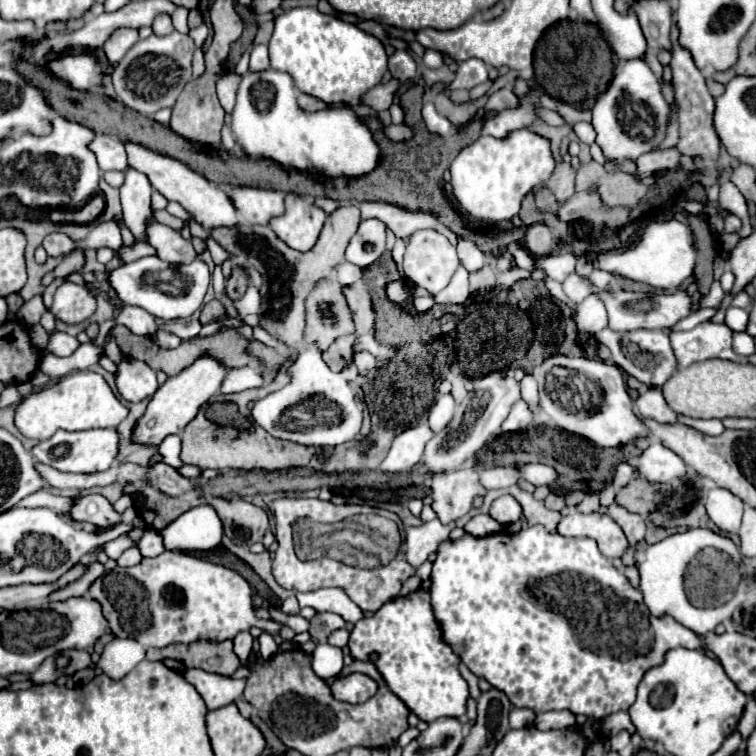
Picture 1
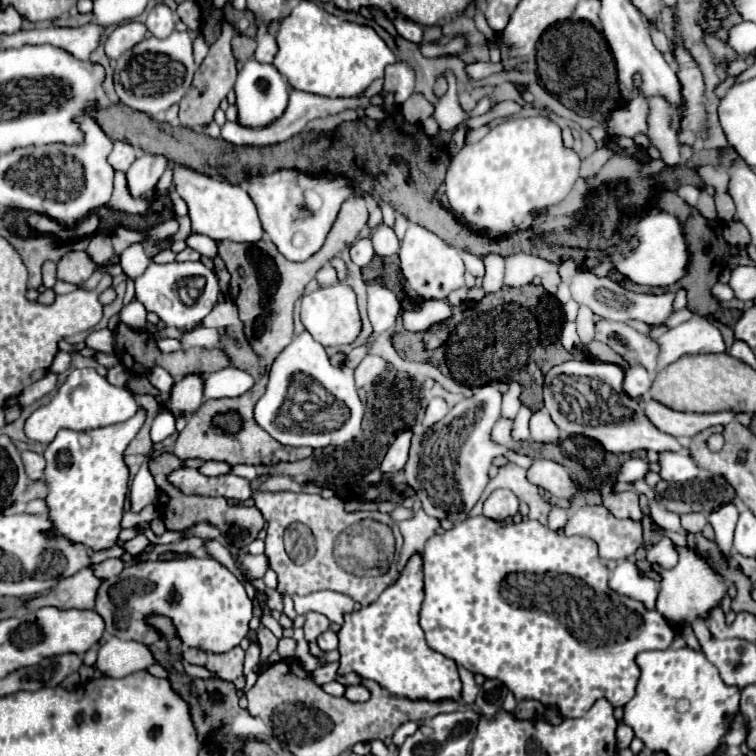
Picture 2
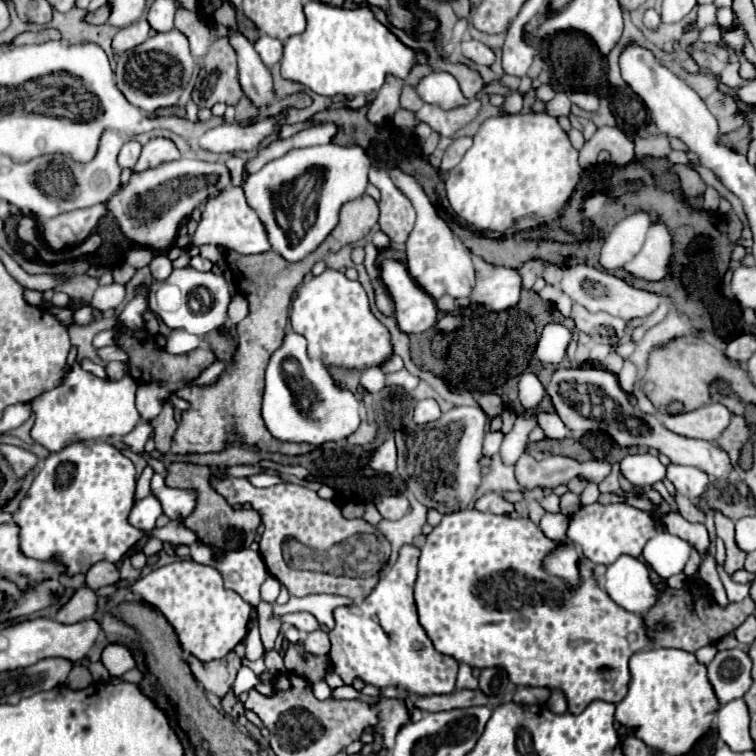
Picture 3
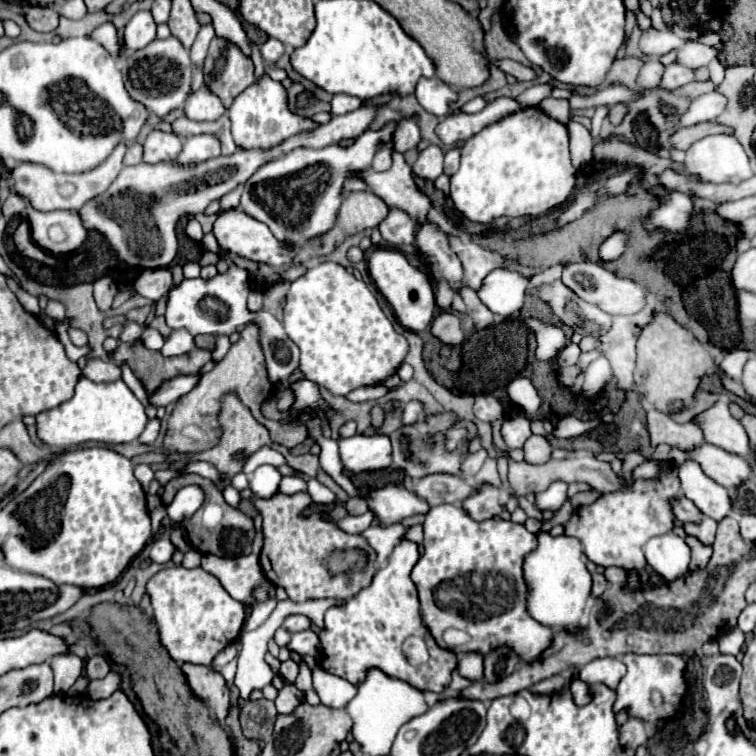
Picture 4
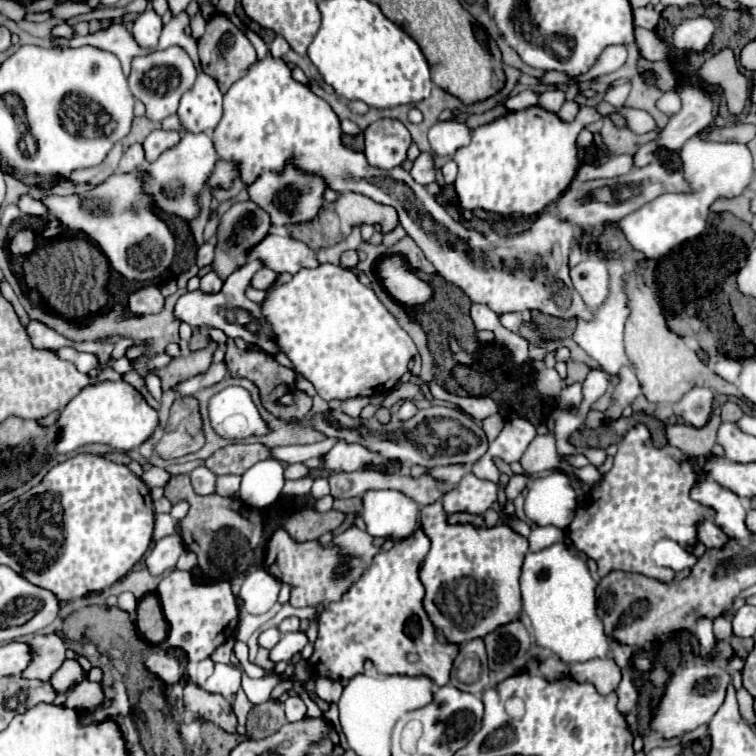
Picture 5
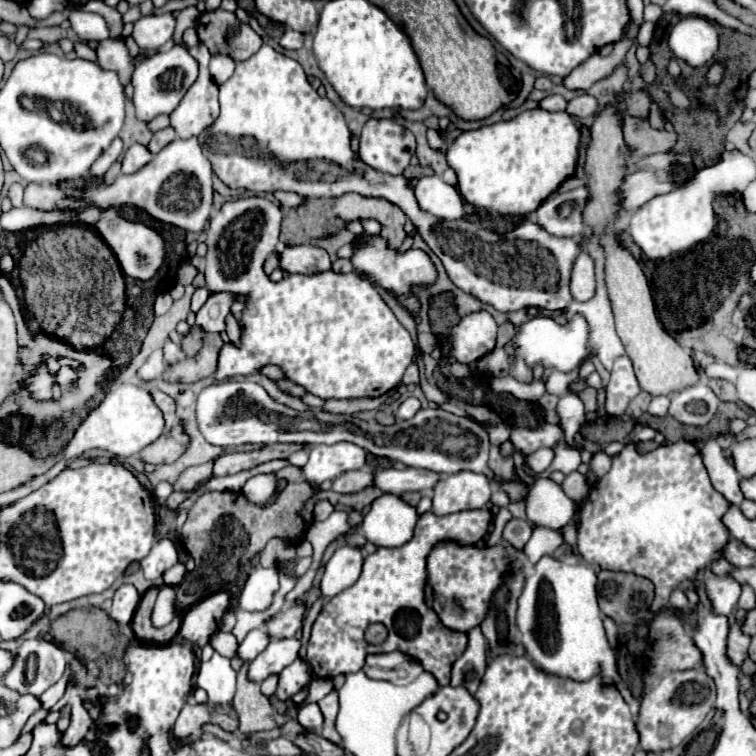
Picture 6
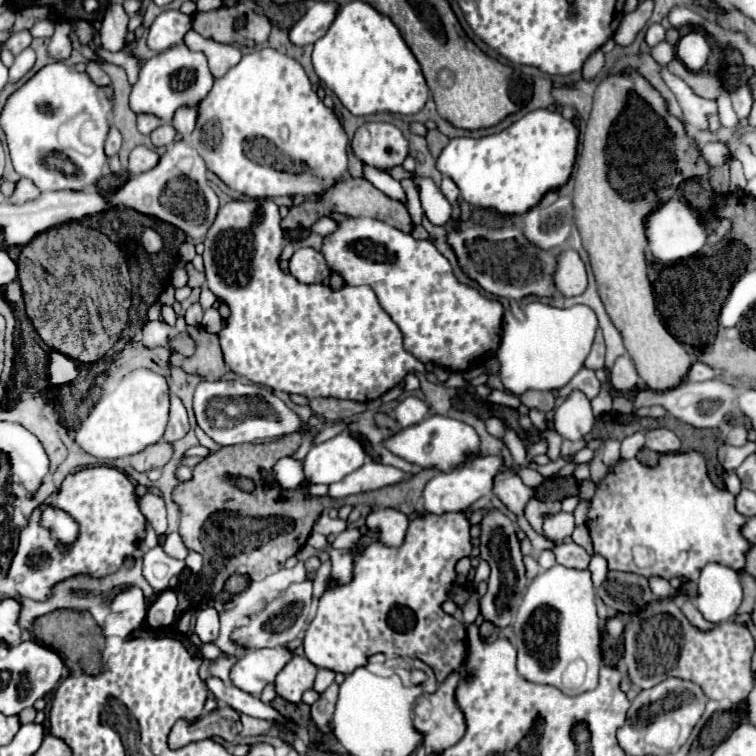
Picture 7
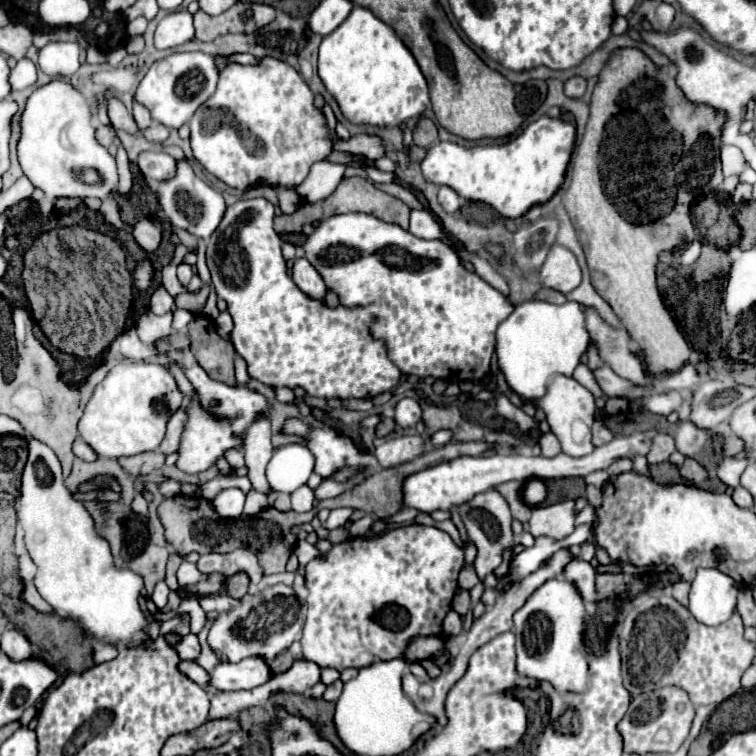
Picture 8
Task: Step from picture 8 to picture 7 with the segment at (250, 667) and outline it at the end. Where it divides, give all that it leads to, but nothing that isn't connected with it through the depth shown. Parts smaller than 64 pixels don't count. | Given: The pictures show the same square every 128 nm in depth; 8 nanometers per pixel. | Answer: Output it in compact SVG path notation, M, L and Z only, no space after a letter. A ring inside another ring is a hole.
M260 648L256 652L246 652L230 668L230 682L248 694L260 694L290 658L292 654L286 648Z

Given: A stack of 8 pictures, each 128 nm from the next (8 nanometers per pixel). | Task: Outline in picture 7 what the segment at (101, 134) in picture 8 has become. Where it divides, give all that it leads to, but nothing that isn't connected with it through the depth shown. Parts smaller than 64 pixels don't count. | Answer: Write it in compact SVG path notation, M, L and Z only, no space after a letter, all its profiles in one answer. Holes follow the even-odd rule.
M112 124L112 126L110 126L110 132L108 132L108 138L106 138L106 144L104 144L104 148L106 148L106 156L110 158L110 156L118 154L120 144L122 144L122 136L120 136L118 128Z

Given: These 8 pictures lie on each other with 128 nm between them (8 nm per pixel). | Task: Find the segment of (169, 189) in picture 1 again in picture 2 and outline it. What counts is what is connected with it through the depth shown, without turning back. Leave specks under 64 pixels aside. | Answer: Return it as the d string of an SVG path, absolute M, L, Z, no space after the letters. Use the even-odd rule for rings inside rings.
M180 168L174 172L174 188L176 194L180 194L190 208L192 230L196 234L210 236L216 242L232 240L232 242L256 244L262 240L262 226L258 220L256 206L240 184L232 184L223 175L207 176L190 168Z

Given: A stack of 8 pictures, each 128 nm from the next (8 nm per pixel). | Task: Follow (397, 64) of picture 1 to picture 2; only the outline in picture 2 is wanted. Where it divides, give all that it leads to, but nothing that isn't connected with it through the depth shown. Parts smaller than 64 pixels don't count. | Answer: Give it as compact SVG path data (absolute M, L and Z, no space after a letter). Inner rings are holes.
M396 62L386 68L384 74L384 92L394 94L396 104L404 104L414 92L414 72L404 62Z

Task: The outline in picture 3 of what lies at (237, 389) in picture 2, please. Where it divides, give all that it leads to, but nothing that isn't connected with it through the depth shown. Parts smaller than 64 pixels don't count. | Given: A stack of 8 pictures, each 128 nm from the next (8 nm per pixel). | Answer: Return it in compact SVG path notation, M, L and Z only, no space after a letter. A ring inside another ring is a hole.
M216 360L216 362L212 362L192 384L196 384L196 386L204 386L204 384L212 384L212 380L216 380L216 376L220 376L220 372L224 372L224 368L226 368L226 364L222 362L222 360Z

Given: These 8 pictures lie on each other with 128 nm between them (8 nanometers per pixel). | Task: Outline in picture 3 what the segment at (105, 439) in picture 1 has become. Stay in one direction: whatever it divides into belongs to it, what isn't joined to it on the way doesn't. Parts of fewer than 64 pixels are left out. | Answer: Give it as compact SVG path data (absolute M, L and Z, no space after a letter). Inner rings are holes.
M158 382L140 384L136 396L138 396L138 412L142 420L154 420L162 412L162 406L170 400L172 390L168 390ZM106 440L76 442L62 452L50 454L34 478L26 498L20 502L18 510L12 512L12 522L20 528L20 552L28 558L40 562L58 562L66 568L66 576L86 574L90 566L100 560L120 562L138 540L146 536L144 530L134 528L128 522L128 514L134 506L136 492L136 470L130 458L126 458L118 448Z

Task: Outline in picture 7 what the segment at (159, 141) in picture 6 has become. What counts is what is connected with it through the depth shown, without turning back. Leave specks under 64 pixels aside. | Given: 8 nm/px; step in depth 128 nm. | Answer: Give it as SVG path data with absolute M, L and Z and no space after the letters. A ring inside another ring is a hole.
M164 124L164 126L158 126L152 134L150 134L150 140L152 144L158 148L158 146L168 146L174 142L174 136L176 136L176 130L170 126L170 124Z

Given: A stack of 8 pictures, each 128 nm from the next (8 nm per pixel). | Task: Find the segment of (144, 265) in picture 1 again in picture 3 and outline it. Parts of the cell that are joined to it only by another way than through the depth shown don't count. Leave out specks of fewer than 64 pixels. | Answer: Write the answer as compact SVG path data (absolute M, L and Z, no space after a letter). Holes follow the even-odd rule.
M174 268L166 280L150 284L150 308L168 328L184 328L190 334L204 336L226 324L228 304L234 294L238 294L234 282L226 280L222 274L198 272L194 268Z

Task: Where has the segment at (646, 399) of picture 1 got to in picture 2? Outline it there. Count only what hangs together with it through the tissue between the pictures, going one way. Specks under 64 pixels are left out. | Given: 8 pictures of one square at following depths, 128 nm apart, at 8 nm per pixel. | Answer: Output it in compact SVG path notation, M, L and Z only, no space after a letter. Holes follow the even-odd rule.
M650 400L644 406L644 412L656 428L660 428L666 434L672 434L676 438L694 438L702 430L710 426L726 426L734 420L734 412L710 412L710 414L694 414L694 412L676 412L670 408L664 408L660 402Z

